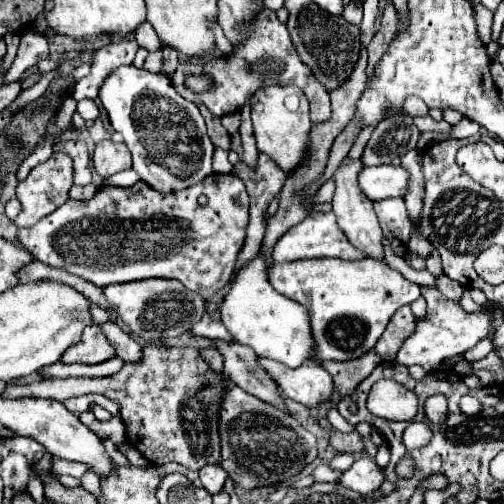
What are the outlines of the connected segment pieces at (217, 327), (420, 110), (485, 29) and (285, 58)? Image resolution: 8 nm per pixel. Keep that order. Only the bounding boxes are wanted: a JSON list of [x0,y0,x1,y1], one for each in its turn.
[[192,313,236,343],[404,95,428,115],[474,5,492,45],[172,9,332,123]]

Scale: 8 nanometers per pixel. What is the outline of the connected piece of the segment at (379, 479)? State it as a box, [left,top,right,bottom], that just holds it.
[340,457,386,495]

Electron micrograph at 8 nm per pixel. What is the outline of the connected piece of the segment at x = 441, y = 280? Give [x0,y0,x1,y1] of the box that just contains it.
[436,275,465,301]

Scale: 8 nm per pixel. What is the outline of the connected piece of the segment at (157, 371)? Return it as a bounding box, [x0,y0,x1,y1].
[2,345,232,471]

